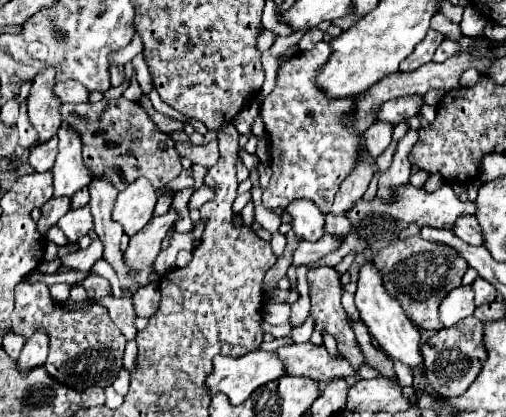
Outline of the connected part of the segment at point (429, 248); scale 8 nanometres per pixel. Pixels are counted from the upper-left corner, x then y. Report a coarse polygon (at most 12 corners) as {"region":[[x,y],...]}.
{"region":[[418,235],[374,257],[386,291],[420,329],[468,269]]}

